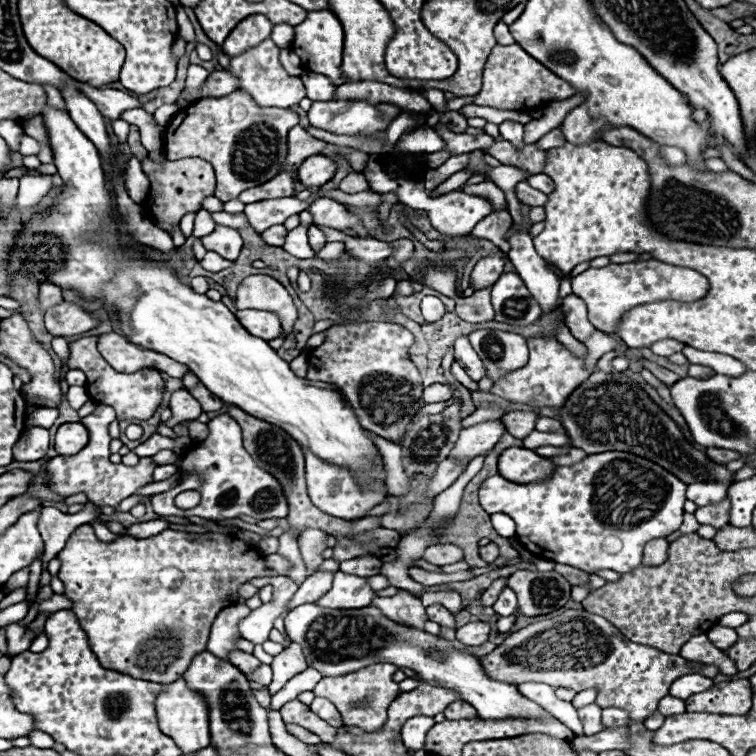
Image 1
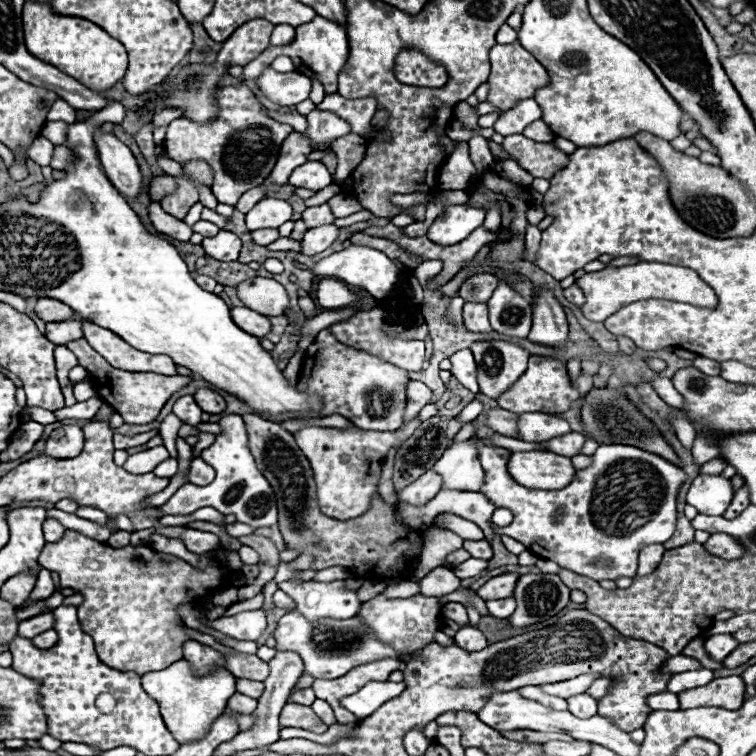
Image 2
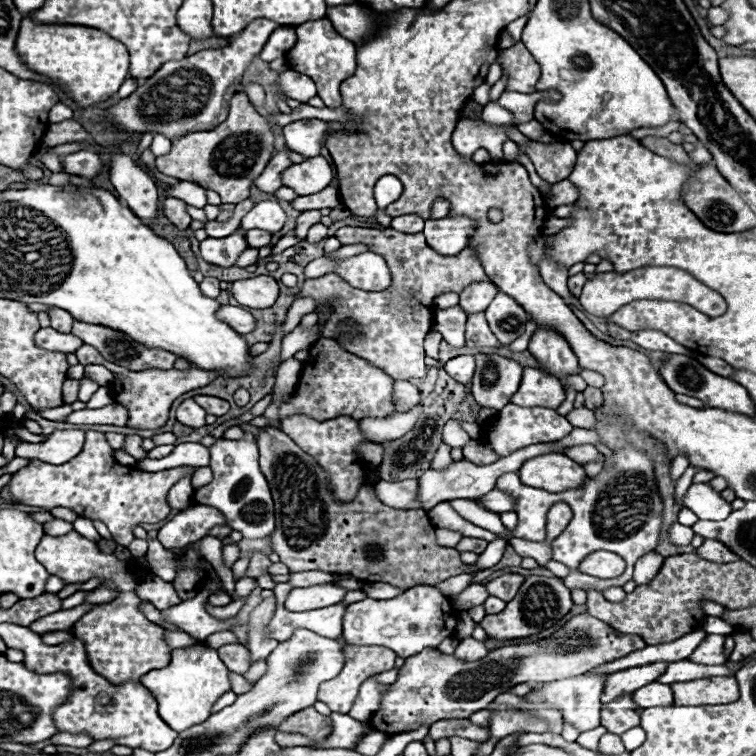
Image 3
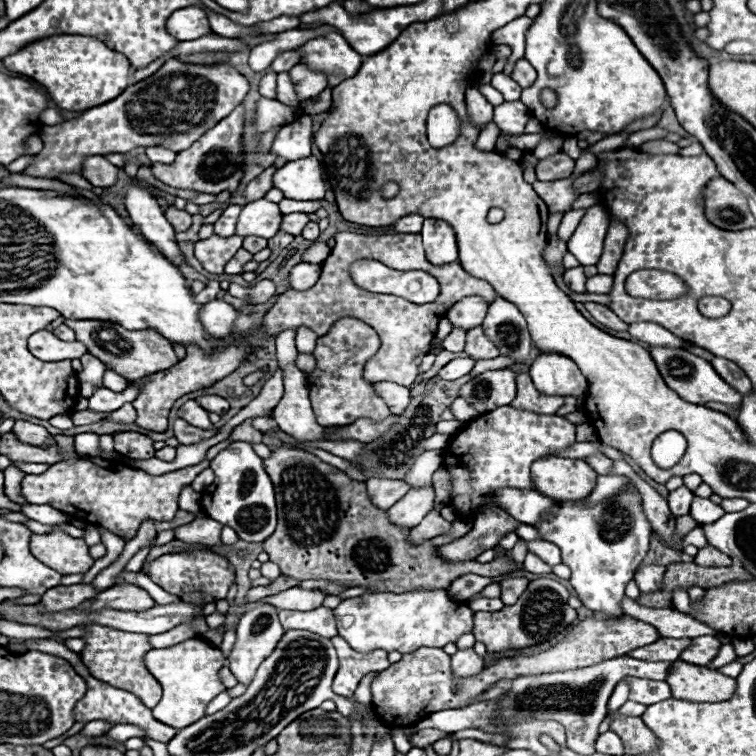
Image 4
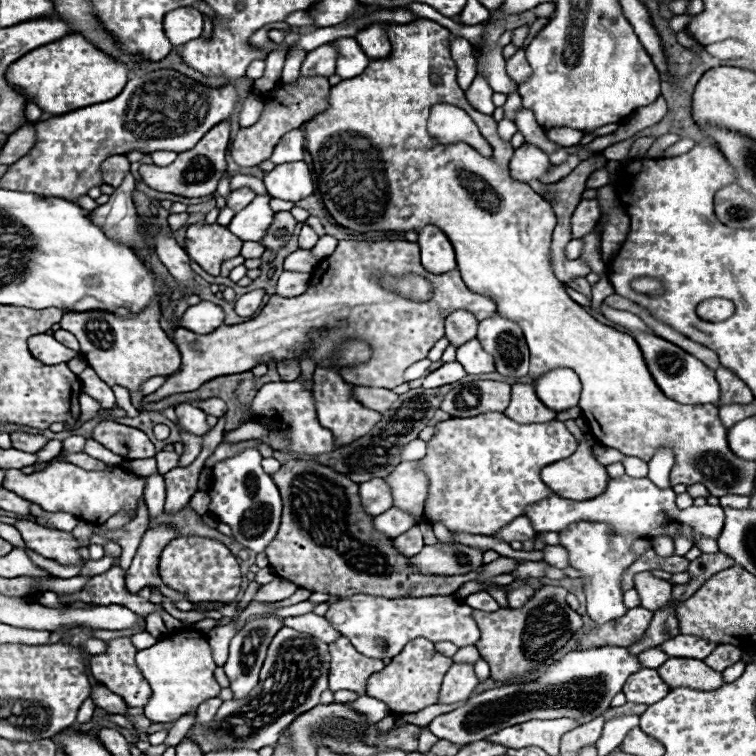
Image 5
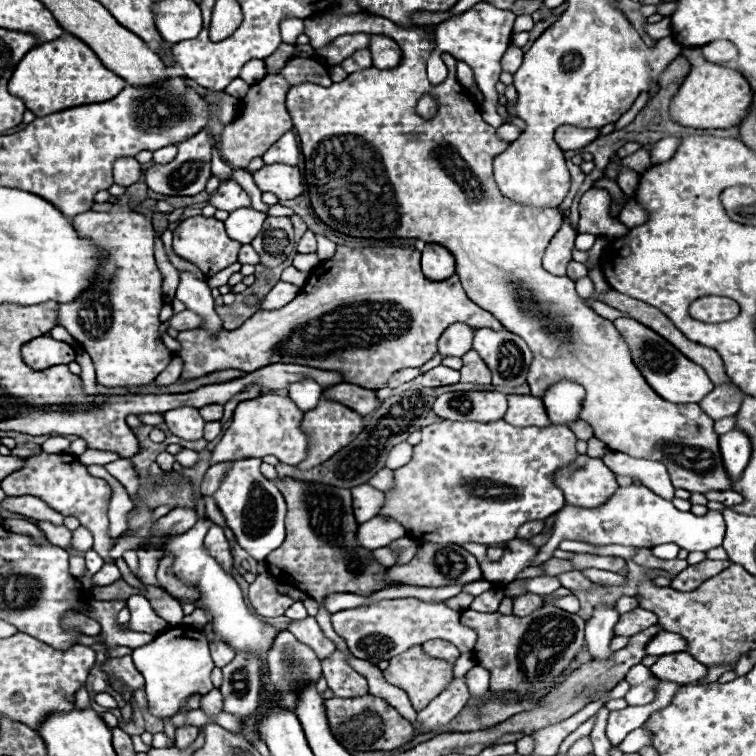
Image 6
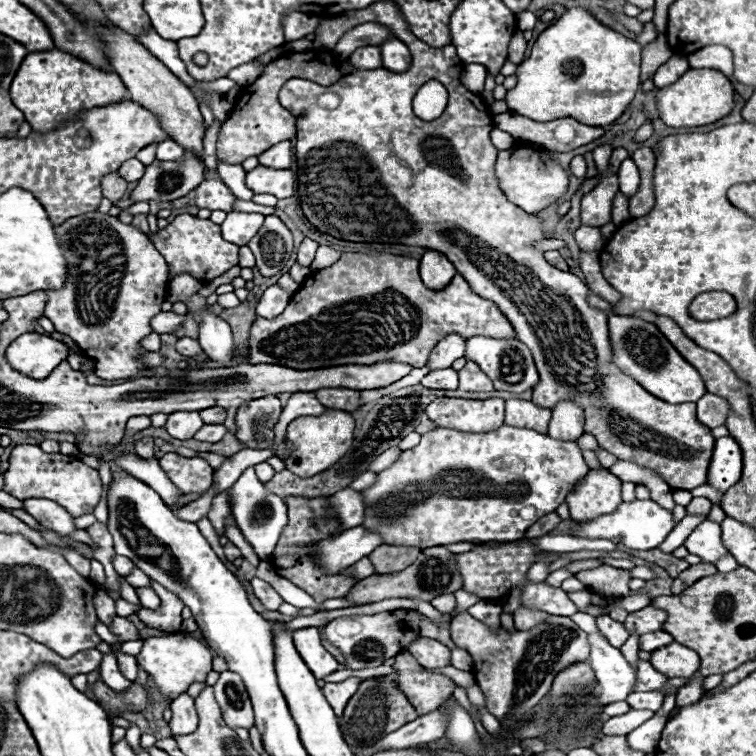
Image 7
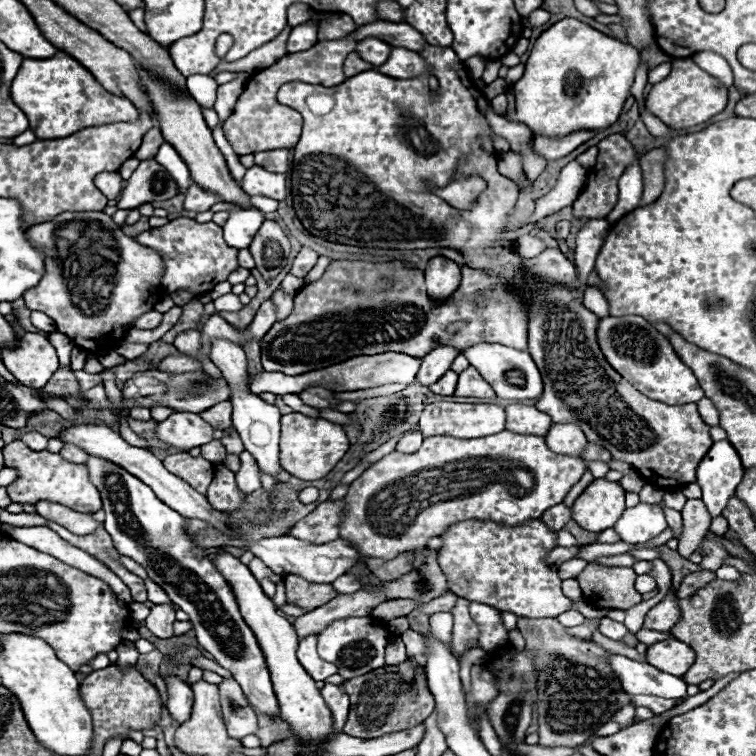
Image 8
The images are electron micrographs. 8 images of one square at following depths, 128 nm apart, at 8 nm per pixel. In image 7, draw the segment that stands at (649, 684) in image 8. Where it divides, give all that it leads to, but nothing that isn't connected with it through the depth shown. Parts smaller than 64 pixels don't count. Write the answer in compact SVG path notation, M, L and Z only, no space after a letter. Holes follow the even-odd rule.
M590 634L590 666L594 668L602 686L600 704L606 706L616 700L624 700L634 692L638 670L626 662L618 648L610 646L604 634ZM668 694L664 698L664 708L658 710L654 714L654 718L648 720L648 724L644 722L642 726L638 726L636 730L632 730L628 734L628 744L636 750L642 750L642 752L654 752L656 750L656 744L658 744L658 738L660 738L660 732L666 724L666 714L676 706L676 696L674 694Z

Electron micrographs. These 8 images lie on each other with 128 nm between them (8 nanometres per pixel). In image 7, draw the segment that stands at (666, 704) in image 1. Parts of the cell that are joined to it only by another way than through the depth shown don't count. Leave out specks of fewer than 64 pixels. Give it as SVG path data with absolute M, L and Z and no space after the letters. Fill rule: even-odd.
M630 634L630 638L624 642L624 646L622 646L620 650L622 650L624 658L626 658L632 666L636 666L636 660L638 660L638 634ZM634 691L626 698L626 702L632 708L644 708L644 710L660 710L664 697L660 691L638 692Z

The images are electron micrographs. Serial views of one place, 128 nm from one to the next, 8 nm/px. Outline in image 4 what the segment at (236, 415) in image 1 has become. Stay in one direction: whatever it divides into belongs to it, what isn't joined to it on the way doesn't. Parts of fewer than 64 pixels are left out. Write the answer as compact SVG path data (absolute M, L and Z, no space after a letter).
M278 448L272 452L268 460L264 460L264 468L272 478L276 490L276 504L278 504L278 528L276 532L264 542L264 550L270 554L270 560L276 562L282 574L292 576L296 580L328 580L342 586L366 586L370 590L380 592L412 592L412 590L448 590L450 584L464 576L464 574L478 574L478 576L506 576L508 572L522 570L522 564L516 564L508 558L508 552L494 558L492 562L444 562L436 554L436 546L426 540L420 546L412 546L406 542L408 528L392 526L386 518L384 510L374 508L370 498L366 496L364 482L356 482L348 478L342 470L322 462L318 456L308 454L304 450L288 450Z

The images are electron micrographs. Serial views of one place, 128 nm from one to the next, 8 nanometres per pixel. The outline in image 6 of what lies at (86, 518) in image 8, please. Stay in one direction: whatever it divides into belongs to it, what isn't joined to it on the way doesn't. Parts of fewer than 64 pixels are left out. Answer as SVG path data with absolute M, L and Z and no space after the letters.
M8 496L2 502L2 508L10 510L10 512L16 512L16 514L22 514L26 518L52 522L54 526L64 524L64 516L60 512L56 512L54 508L50 508L46 502L42 502L36 496Z

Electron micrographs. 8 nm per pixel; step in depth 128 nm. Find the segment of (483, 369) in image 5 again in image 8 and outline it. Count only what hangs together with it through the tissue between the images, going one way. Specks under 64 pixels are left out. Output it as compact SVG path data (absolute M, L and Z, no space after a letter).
M468 366L468 370L460 374L454 394L468 396L468 398L494 398L496 396L490 384L486 384L484 378L478 374L478 370L474 370L472 366Z

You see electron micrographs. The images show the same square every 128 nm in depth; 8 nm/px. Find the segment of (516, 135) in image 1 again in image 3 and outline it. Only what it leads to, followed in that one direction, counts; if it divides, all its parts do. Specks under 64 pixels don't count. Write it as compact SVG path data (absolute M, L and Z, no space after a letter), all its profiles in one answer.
M504 90L498 98L498 102L508 108L514 118L516 124L524 124L530 122L534 118L534 104L538 101L557 102L560 99L560 94L555 90L545 92L535 91L532 94L520 94L520 92L510 92Z

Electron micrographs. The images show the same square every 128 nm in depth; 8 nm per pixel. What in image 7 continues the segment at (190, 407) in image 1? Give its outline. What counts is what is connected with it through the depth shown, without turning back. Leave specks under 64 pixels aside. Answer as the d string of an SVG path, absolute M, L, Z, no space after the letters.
M174 412L168 414L168 422L164 428L176 440L190 440L202 426L204 422L200 420L198 412Z

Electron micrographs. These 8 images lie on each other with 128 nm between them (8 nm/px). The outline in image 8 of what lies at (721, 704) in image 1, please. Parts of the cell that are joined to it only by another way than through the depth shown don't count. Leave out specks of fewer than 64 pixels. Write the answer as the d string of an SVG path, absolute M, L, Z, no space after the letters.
M666 638L648 646L646 662L658 670L666 670L666 674L686 674L688 666L694 662L694 652L690 646L676 638Z

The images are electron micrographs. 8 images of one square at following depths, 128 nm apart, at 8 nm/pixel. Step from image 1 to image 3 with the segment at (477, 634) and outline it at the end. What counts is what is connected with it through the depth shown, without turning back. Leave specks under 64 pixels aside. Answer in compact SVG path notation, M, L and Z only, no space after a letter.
M466 638L466 640L460 640L454 656L462 662L476 662L476 660L482 660L484 656L488 654L488 650L484 648L482 642L476 642L474 638Z

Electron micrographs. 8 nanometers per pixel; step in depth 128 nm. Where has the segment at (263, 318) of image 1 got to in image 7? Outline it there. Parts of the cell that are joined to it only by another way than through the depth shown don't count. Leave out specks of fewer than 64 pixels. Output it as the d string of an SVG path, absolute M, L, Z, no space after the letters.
M160 312L150 320L150 328L158 334L170 334L184 322L184 316L176 316L174 312Z

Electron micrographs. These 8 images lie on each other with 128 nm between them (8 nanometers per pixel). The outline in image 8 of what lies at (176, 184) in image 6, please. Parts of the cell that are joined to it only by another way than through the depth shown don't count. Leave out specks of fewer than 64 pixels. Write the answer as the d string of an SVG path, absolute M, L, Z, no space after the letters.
M142 160L140 166L134 170L132 178L126 180L126 186L118 200L118 208L130 210L146 202L174 198L176 194L178 186L172 176L164 170L164 166L156 160Z

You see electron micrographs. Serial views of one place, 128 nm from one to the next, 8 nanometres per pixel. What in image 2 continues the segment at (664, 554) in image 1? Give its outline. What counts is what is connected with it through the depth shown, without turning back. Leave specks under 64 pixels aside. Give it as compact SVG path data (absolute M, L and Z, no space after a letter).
M662 544L644 546L642 554L640 554L640 560L638 560L638 574L636 576L648 576L648 574L652 574L658 568L664 552L666 550L664 550Z

